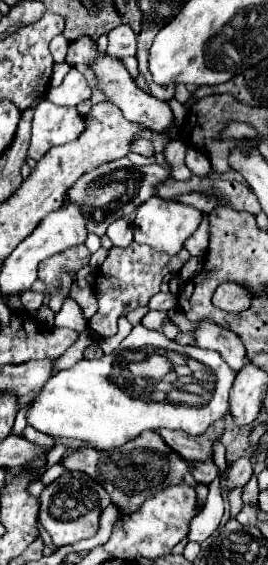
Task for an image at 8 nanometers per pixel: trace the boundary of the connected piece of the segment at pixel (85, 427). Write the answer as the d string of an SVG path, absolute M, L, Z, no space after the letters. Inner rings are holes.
M135 325L131 333L121 341L117 351L113 355L103 355L101 359L81 359L77 361L71 369L59 371L55 377L51 377L43 391L31 401L27 409L27 425L33 429L53 435L53 437L63 437L63 439L79 439L79 441L89 441L97 449L113 449L121 447L123 443L135 439L141 431L147 429L181 429L187 435L201 435L209 423L223 419L229 413L229 389L233 385L235 371L227 367L227 363L221 359L217 351L201 349L201 347L183 347L161 335L161 331L147 329L143 325ZM143 347L159 347L163 351L175 351L185 357L193 357L199 363L207 365L211 371L215 371L215 393L211 401L203 407L187 407L187 405L175 405L169 401L157 403L157 401L145 401L135 393L127 393L125 379L115 379L113 377L113 365L115 357L123 351L139 351ZM103 427L103 429L101 429Z

